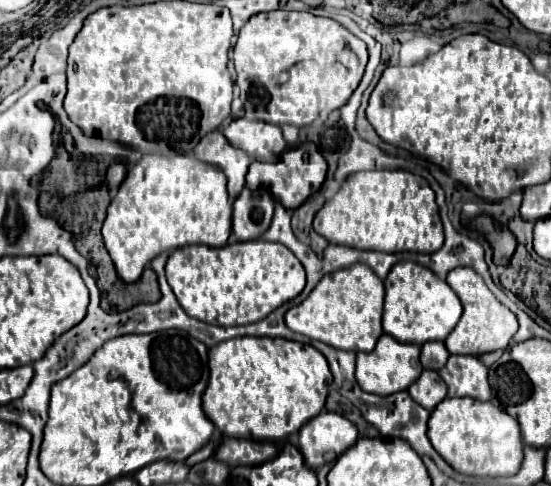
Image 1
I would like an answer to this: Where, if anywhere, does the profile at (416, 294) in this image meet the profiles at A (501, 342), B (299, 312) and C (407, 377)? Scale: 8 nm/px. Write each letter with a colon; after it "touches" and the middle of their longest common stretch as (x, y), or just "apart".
A: touches (461, 306)
B: touches (382, 306)
C: touches (399, 341)

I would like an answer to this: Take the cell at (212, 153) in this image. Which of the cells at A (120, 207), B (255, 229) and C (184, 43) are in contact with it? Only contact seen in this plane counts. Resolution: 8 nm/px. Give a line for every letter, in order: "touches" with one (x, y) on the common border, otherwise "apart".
A: touches (223, 174)
B: touches (238, 194)
C: touches (202, 138)

